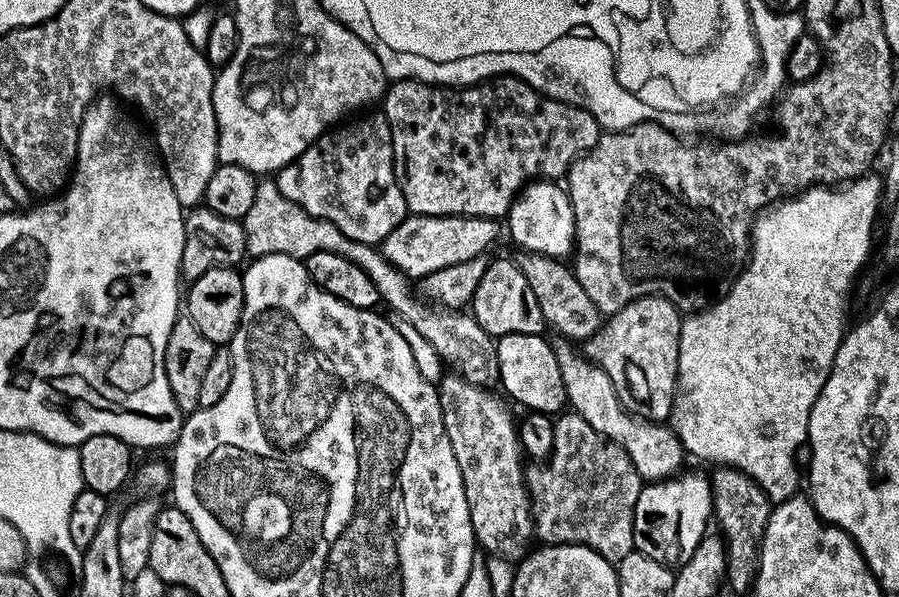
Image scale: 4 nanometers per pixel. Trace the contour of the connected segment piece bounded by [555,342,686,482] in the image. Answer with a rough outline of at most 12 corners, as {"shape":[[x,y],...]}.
{"shape":[[555,345],[567,407],[624,448],[644,482],[681,471],[671,427],[625,412],[614,382]]}

